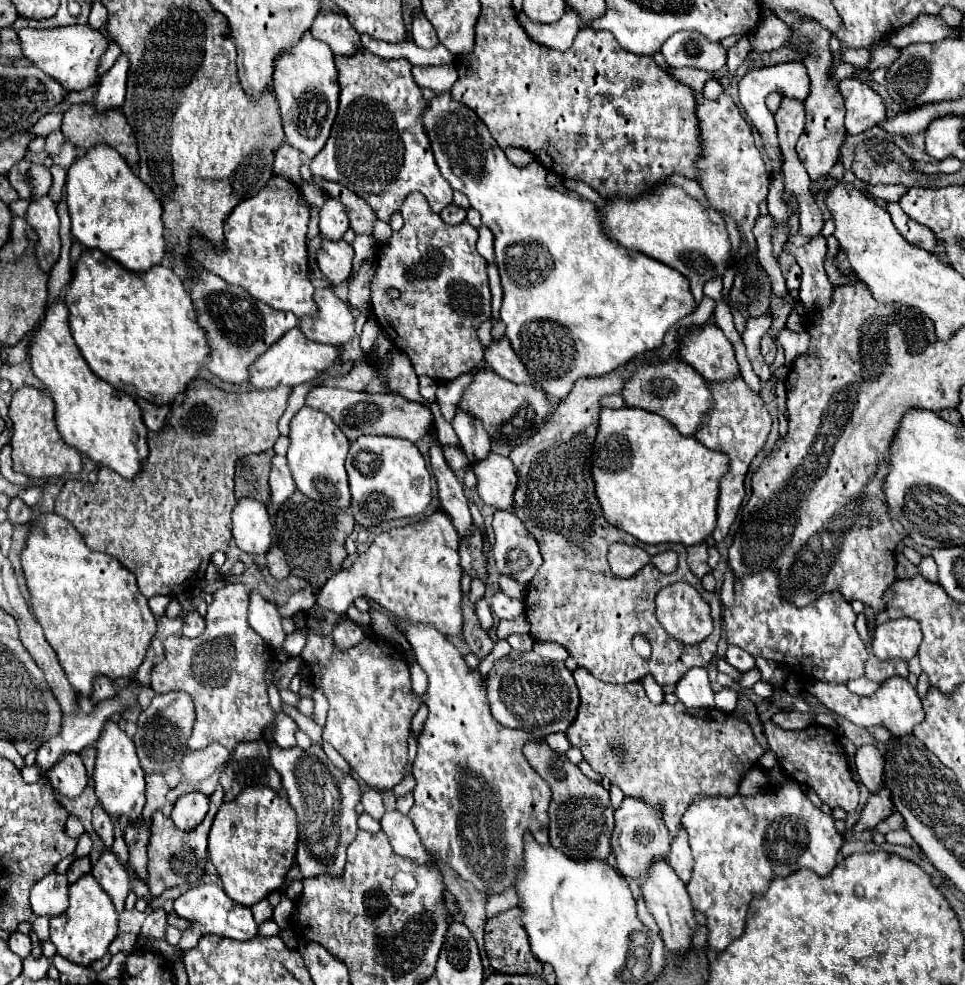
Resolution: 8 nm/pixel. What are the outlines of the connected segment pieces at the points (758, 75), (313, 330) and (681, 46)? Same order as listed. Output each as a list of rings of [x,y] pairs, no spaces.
[[[785,62],[785,64],[775,64],[775,66],[767,66],[761,70],[749,70],[741,82],[739,82],[739,100],[747,112],[747,116],[751,118],[753,126],[757,128],[761,140],[763,140],[763,148],[771,158],[773,170],[779,168],[779,142],[777,142],[777,128],[773,115],[768,115],[767,106],[765,106],[765,98],[769,92],[781,92],[783,96],[789,98],[799,98],[805,100],[809,96],[809,74],[805,70],[803,62]]]
[[[315,290],[315,302],[319,306],[317,318],[303,318],[299,328],[315,342],[331,344],[335,348],[353,340],[355,318],[347,304],[343,304],[331,290]]]
[[[679,32],[671,36],[661,54],[669,66],[675,68],[699,68],[707,72],[719,72],[727,62],[727,52],[719,42],[709,42],[699,32]]]

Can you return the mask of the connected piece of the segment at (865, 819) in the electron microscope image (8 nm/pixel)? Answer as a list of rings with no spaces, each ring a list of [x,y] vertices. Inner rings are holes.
[[[883,788],[879,794],[873,794],[867,802],[867,806],[861,810],[859,820],[855,822],[853,830],[861,832],[861,830],[871,830],[875,828],[881,820],[885,820],[893,810],[893,804],[889,800],[889,790]]]

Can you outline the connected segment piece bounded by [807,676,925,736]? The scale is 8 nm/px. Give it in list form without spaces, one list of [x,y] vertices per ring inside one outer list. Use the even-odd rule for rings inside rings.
[[[893,676],[889,678],[885,684],[879,686],[879,690],[873,696],[857,696],[853,692],[849,692],[845,688],[845,684],[827,684],[827,682],[809,682],[807,690],[819,698],[821,704],[825,704],[831,712],[847,718],[849,722],[853,722],[859,728],[873,728],[873,726],[883,726],[887,728],[893,736],[905,736],[911,734],[913,728],[917,724],[921,724],[921,720],[925,718],[923,714],[923,706],[921,706],[921,698],[917,696],[915,686],[911,686],[911,682],[903,676]]]

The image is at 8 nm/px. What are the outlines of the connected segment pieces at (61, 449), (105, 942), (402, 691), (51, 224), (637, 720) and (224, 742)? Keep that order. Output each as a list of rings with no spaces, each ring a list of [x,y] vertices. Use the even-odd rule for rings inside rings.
[[[23,386],[13,394],[9,404],[9,418],[13,422],[13,470],[29,478],[53,478],[81,472],[81,452],[67,446],[55,424],[55,404],[51,396],[33,386]]]
[[[93,874],[81,876],[75,884],[69,886],[69,908],[65,914],[59,914],[51,920],[51,942],[57,948],[57,954],[63,958],[89,966],[91,962],[103,958],[107,954],[109,944],[117,936],[117,910],[113,910],[113,902],[109,902],[109,894],[97,886]]]
[[[309,632],[301,656],[311,666],[313,684],[323,688],[329,700],[323,740],[329,742],[371,788],[395,788],[407,776],[407,736],[411,718],[421,706],[413,696],[409,668],[399,650],[381,638],[365,638],[357,646],[339,652],[329,648],[329,636]]]
[[[49,196],[33,200],[27,210],[27,222],[33,226],[33,230],[39,236],[39,242],[37,242],[39,266],[49,274],[61,250],[57,204]]]
[[[577,668],[573,678],[579,688],[579,710],[567,728],[571,746],[581,748],[589,766],[611,784],[619,786],[625,796],[639,798],[651,806],[659,806],[663,820],[677,836],[681,814],[693,796],[735,796],[739,782],[757,760],[763,748],[757,744],[749,724],[733,714],[711,710],[689,710],[677,704],[653,704],[641,682],[621,686],[603,684],[585,668]]]
[[[233,582],[219,588],[213,594],[213,602],[209,604],[209,610],[205,614],[207,624],[205,632],[193,639],[183,635],[169,636],[165,640],[165,660],[153,668],[151,688],[155,692],[181,690],[189,692],[195,700],[197,718],[193,734],[187,742],[191,750],[201,750],[213,742],[219,742],[221,746],[233,750],[241,742],[257,742],[263,736],[265,728],[275,722],[275,710],[269,706],[265,682],[265,674],[267,670],[271,670],[275,662],[275,652],[271,652],[265,646],[265,642],[261,642],[261,636],[249,626],[247,608],[249,608],[249,590],[243,582]]]

